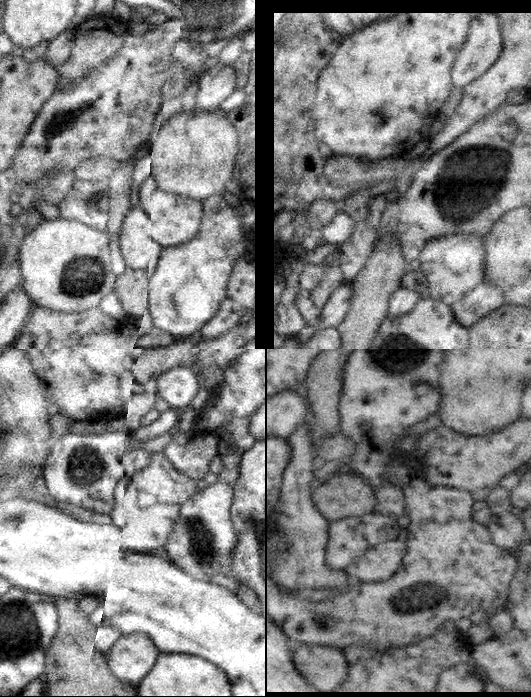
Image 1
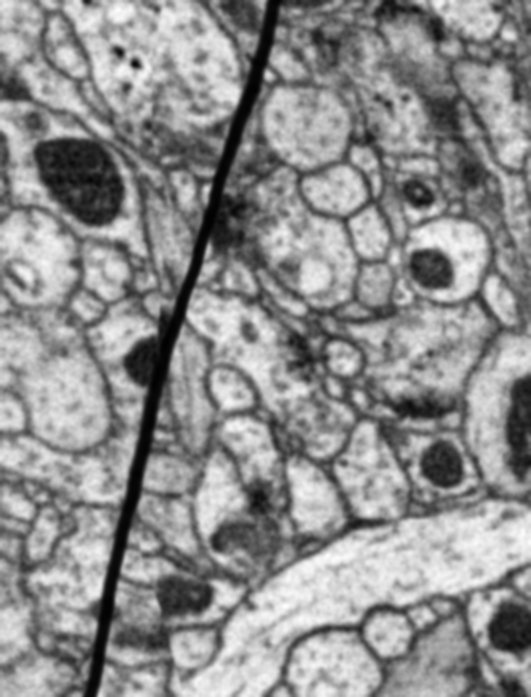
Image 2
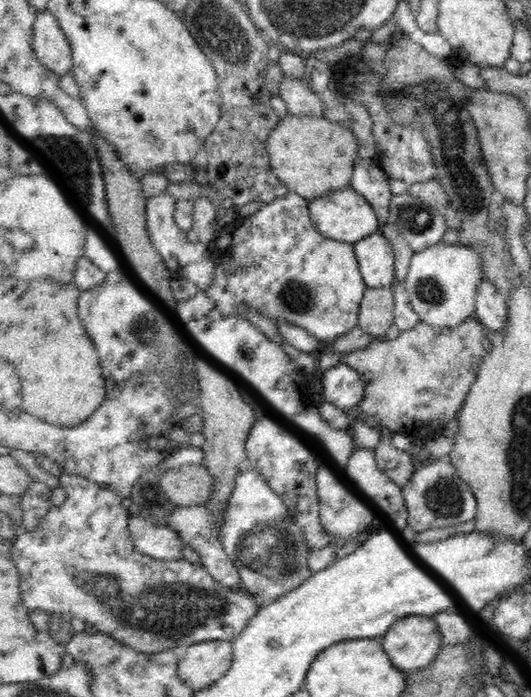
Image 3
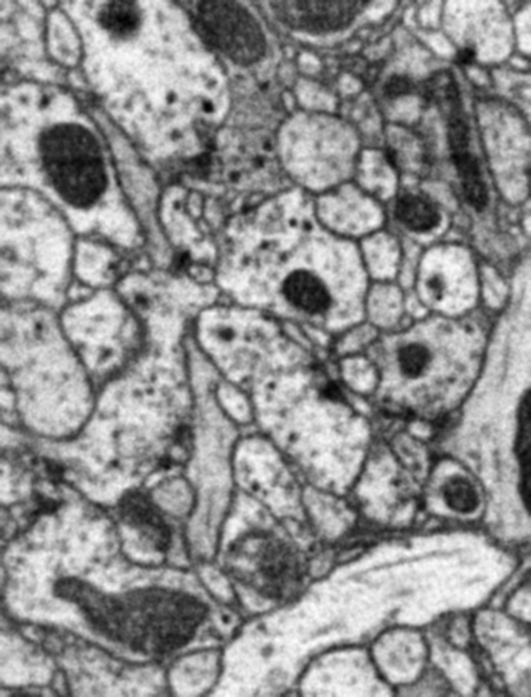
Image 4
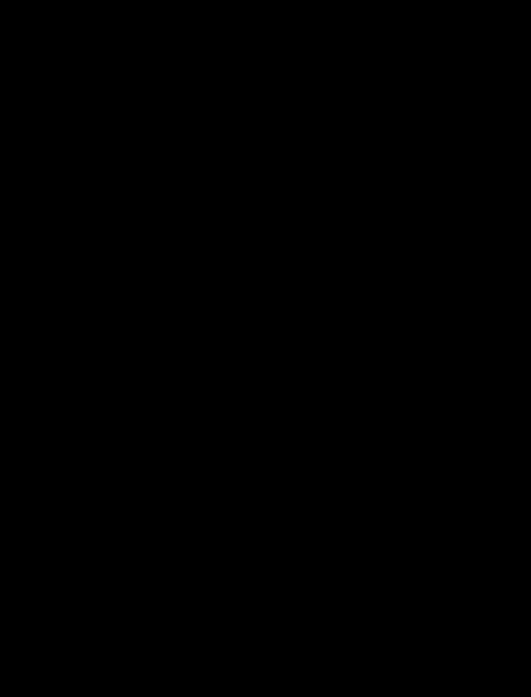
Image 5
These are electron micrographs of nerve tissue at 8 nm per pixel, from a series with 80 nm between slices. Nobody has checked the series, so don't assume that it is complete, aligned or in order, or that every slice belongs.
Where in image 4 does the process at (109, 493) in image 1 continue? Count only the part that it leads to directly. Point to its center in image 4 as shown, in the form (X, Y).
(452, 491)

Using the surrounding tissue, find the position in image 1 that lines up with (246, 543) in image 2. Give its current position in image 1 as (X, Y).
(272, 566)

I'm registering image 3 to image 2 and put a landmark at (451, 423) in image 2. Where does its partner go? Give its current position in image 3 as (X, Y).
(450, 448)

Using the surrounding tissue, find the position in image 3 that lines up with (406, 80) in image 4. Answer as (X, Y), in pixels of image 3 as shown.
(400, 86)

